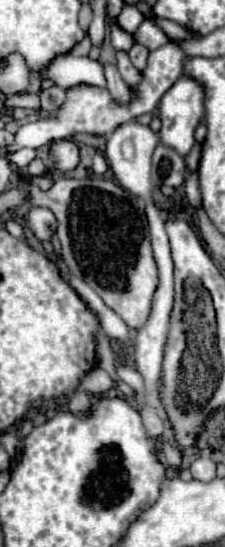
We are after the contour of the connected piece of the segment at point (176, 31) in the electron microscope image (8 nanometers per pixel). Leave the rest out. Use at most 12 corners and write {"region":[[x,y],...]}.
{"region":[[155,19],[155,25],[169,35],[169,39],[191,37],[181,25],[173,21]]}

